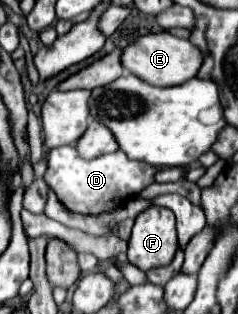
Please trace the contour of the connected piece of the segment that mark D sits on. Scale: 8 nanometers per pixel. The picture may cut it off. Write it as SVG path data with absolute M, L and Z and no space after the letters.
M59 146L47 154L47 172L43 178L67 210L79 214L101 214L115 210L127 198L139 194L153 182L153 176L155 168L151 164L129 160L123 150L83 160L79 152L75 152L75 146Z

